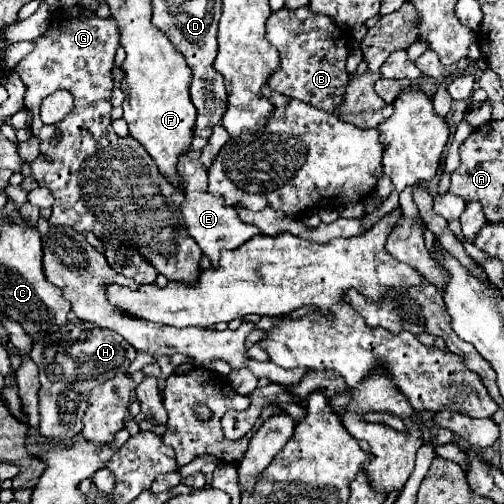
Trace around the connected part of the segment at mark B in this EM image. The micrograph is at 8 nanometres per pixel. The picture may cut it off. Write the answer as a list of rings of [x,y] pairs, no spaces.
[[[307,6],[297,10],[283,8],[281,12],[271,14],[267,22],[267,40],[277,48],[281,64],[267,84],[287,98],[297,98],[309,106],[331,112],[343,102],[343,92],[349,84],[349,72],[345,70],[347,48],[344,36],[344,28],[342,31],[323,14],[313,14]]]

